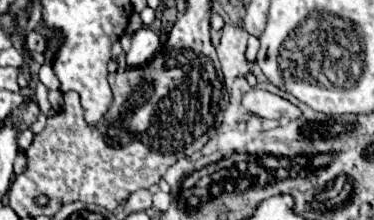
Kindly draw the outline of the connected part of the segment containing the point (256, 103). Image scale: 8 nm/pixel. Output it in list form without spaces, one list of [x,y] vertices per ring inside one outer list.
[[[253,88],[243,96],[243,108],[251,114],[257,114],[261,118],[271,118],[271,120],[279,120],[285,116],[289,120],[295,120],[301,116],[301,110],[293,106],[289,100],[257,88]]]

